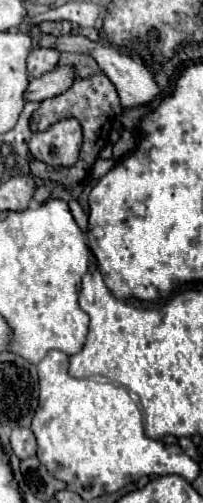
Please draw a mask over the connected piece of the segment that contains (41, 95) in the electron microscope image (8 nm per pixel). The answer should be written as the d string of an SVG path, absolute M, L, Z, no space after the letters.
M61 66L55 68L53 72L43 74L41 78L35 78L29 82L27 90L25 90L25 100L37 100L43 102L45 98L53 98L57 94L61 94L63 90L67 90L71 86L71 82L75 80L75 74L69 66Z

